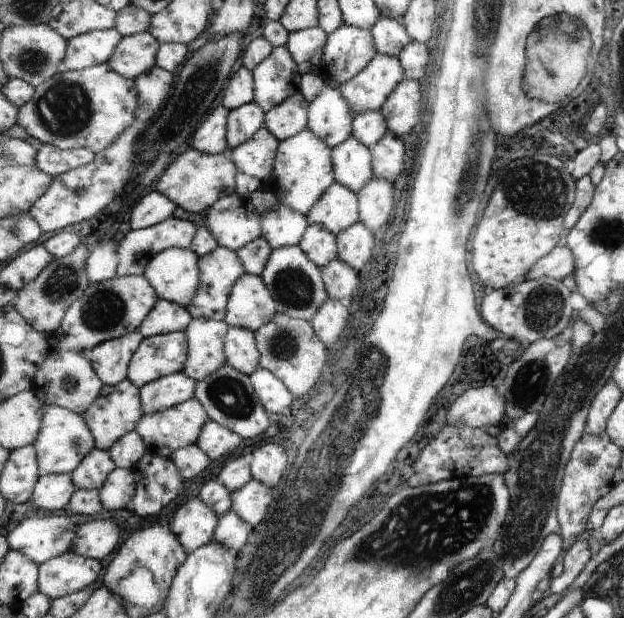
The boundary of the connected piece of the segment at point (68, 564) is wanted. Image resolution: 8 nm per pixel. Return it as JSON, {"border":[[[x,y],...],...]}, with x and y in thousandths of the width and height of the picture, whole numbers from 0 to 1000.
{"border":[[[111,892],[66,916],[64,956],[83,971],[99,968],[149,950],[162,927],[162,906]]]}

